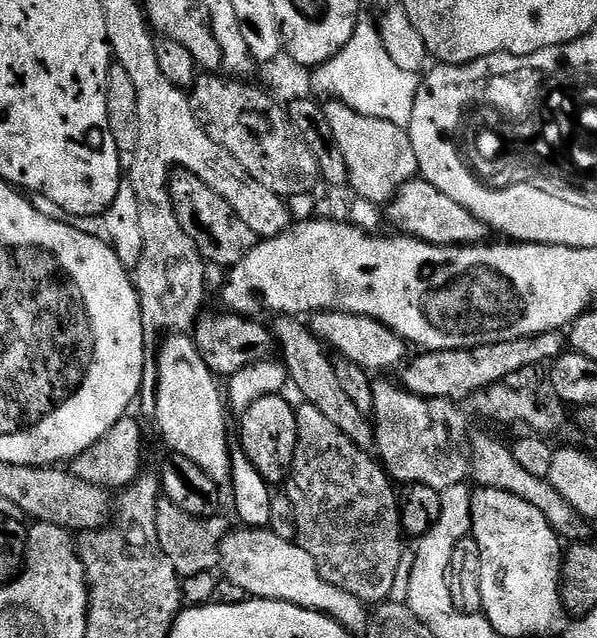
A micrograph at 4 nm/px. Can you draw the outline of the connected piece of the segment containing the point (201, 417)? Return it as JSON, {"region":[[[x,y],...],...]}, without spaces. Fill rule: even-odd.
{"region":[[[168,335],[159,346],[159,353],[157,353],[159,377],[157,378],[157,390],[155,391],[154,423],[159,423],[159,432],[163,435],[164,442],[171,447],[170,451],[174,455],[184,456],[190,458],[193,462],[197,462],[197,466],[201,466],[201,470],[205,470],[205,474],[209,474],[209,478],[216,480],[220,486],[226,485],[231,479],[231,450],[233,444],[232,441],[227,441],[228,409],[225,407],[225,396],[221,391],[220,381],[215,373],[209,370],[209,366],[205,366],[205,358],[201,358],[194,339],[190,335]]]}

